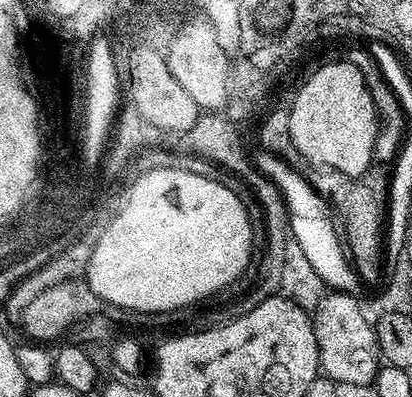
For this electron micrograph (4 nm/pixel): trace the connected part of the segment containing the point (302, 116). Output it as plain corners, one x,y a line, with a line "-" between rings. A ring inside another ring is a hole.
347,59
337,60
333,69
315,75
290,111
292,143
299,158
343,177
362,177
371,168
379,124
375,94
368,91
364,75

